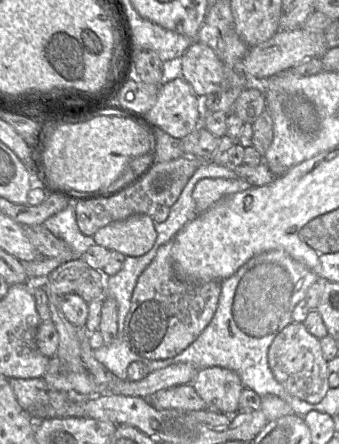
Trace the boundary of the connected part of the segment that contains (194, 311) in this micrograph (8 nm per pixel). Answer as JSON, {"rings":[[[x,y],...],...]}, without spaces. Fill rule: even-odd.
{"rings":[[[173,239],[161,245],[151,263],[139,276],[124,323],[123,340],[133,352],[150,360],[174,357],[194,342],[213,318],[221,293],[221,281],[197,283],[179,277],[171,255],[172,245]]]}

